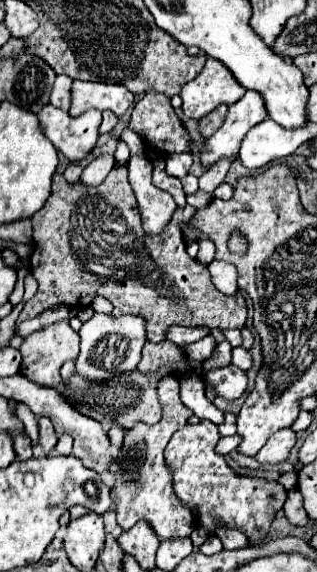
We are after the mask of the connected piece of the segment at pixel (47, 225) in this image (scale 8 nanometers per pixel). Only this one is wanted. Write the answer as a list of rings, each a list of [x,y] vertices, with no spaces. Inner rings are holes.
[[[117,165],[101,185],[97,187],[87,187],[83,183],[73,183],[69,185],[61,173],[55,173],[53,175],[53,193],[51,197],[47,199],[45,207],[41,211],[37,211],[33,217],[31,217],[31,223],[33,223],[33,255],[31,255],[31,273],[33,277],[37,279],[39,283],[39,289],[35,293],[33,299],[29,299],[17,319],[17,323],[25,321],[25,319],[33,319],[37,315],[41,315],[45,309],[51,309],[51,307],[57,307],[57,305],[67,305],[67,307],[89,307],[89,303],[101,295],[105,299],[109,299],[113,303],[113,315],[119,317],[119,315],[139,315],[145,319],[145,327],[147,327],[147,339],[153,341],[153,343],[159,343],[159,341],[165,341],[165,331],[167,327],[171,325],[185,325],[185,327],[209,327],[209,329],[241,329],[245,325],[245,319],[247,319],[247,305],[245,305],[245,299],[241,295],[235,295],[235,297],[227,297],[223,295],[211,281],[211,275],[209,275],[209,269],[205,265],[201,265],[197,259],[189,259],[187,251],[185,251],[185,241],[183,241],[183,233],[181,233],[181,227],[183,223],[187,223],[191,217],[193,217],[195,209],[191,205],[185,205],[183,209],[177,209],[175,215],[171,217],[169,225],[159,233],[159,235],[147,235],[143,231],[143,225],[141,225],[141,219],[139,219],[139,205],[137,205],[137,199],[135,199],[135,193],[129,185],[129,177],[127,177],[127,165]]]

